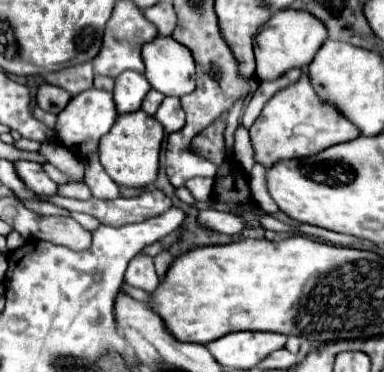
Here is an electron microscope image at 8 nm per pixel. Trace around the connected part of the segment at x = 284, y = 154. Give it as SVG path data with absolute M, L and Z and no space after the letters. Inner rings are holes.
M305 71L303 79L299 79L295 87L287 87L279 91L279 95L271 97L271 103L267 103L259 119L251 125L249 135L255 149L255 163L261 163L265 171L269 171L275 161L299 159L321 153L331 145L359 137L359 131L351 123L347 123L347 119L343 119L333 107L319 101Z

